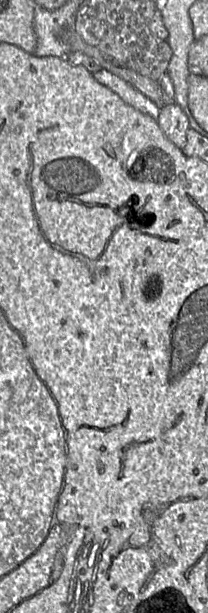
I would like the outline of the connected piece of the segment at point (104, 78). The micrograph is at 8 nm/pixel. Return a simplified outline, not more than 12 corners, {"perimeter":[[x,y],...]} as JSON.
{"perimeter":[[103,67],[92,74],[125,103],[154,119],[161,106]]}

